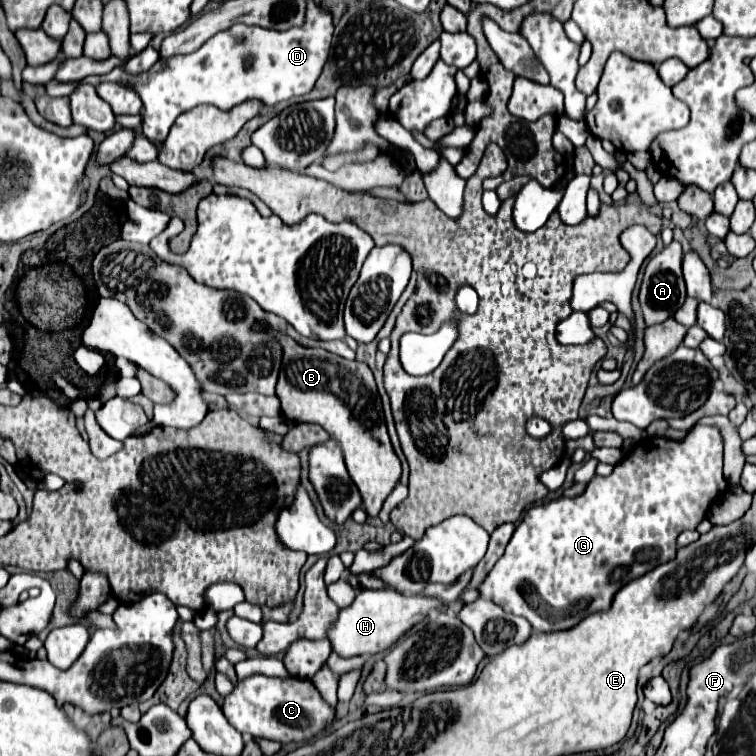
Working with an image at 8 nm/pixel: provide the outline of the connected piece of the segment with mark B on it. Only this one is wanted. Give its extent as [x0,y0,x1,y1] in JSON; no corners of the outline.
[268,329,402,517]

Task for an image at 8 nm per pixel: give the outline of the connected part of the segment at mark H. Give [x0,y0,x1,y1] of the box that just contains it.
[328,589,444,657]

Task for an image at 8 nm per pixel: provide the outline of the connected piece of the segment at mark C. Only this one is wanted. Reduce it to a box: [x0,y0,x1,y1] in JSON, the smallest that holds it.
[222,675,336,743]

